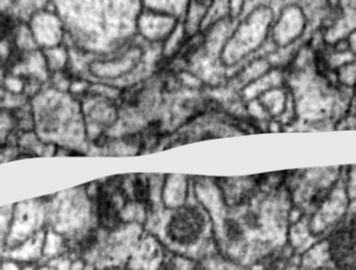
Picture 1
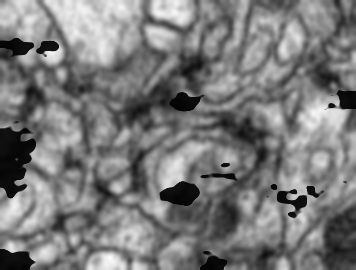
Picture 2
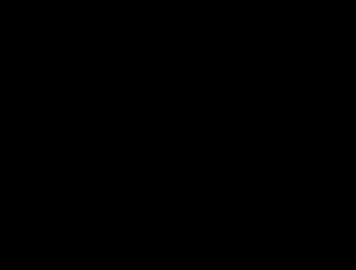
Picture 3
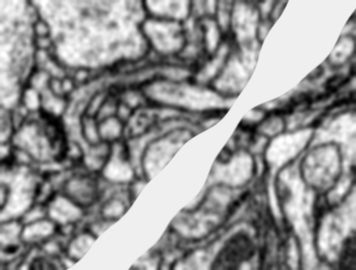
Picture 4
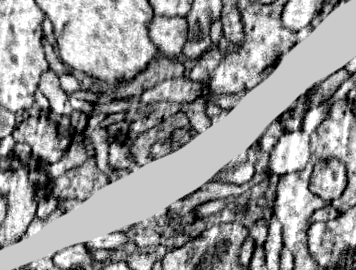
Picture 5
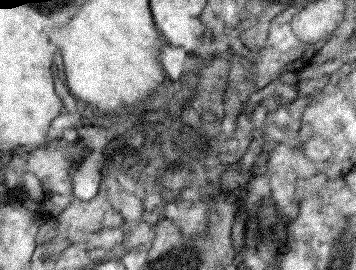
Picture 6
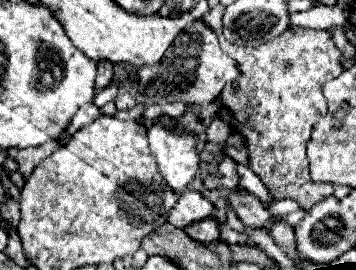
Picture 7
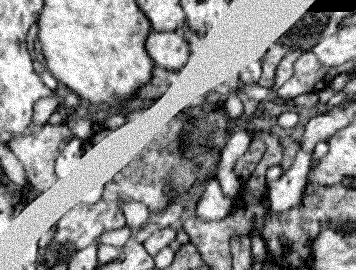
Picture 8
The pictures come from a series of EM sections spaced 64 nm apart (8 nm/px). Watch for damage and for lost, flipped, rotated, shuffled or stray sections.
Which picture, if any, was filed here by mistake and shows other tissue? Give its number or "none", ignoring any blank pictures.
7

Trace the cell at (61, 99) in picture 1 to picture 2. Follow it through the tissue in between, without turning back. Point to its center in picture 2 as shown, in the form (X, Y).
(62, 131)

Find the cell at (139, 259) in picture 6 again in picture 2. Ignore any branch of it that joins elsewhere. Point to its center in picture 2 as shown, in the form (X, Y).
(135, 235)

